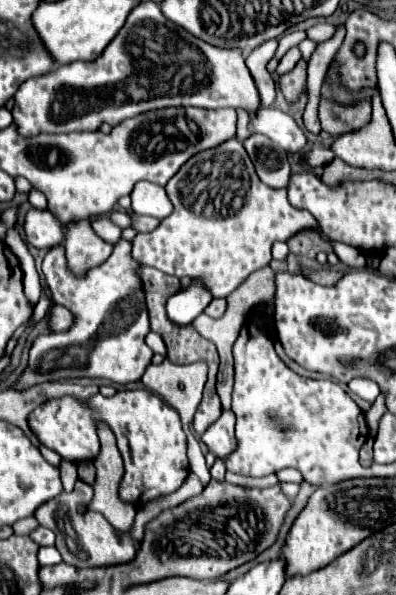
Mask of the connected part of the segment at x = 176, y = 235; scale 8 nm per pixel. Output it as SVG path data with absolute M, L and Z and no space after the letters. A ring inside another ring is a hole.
M232 138L216 148L200 152L198 156L192 156L176 172L176 176L170 178L170 182L166 184L166 194L174 204L172 216L164 218L156 230L148 234L136 234L136 238L132 240L132 258L142 266L146 264L162 270L164 274L202 280L204 288L212 294L212 298L228 296L250 272L270 262L270 248L276 240L288 242L292 236L296 236L302 230L316 230L322 236L322 240L326 240L334 248L334 254L340 258L340 262L346 264L348 268L354 268L354 270L366 268L366 258L362 252L358 252L358 248L330 240L326 234L320 232L318 222L310 212L296 210L288 204L286 190L272 190L258 180L252 160L248 158L238 138Z

